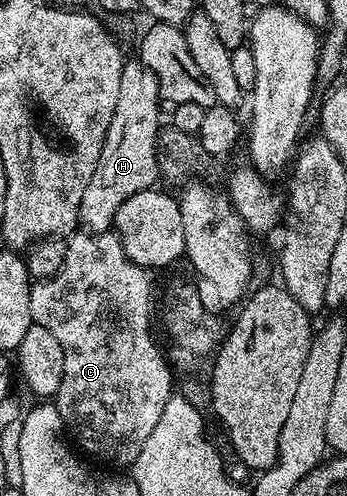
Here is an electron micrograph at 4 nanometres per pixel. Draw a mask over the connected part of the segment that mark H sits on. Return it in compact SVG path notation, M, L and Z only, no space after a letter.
M127 59L123 62L121 71L121 91L117 91L117 107L113 111L113 119L109 123L109 131L102 137L101 159L97 159L97 171L89 179L89 187L85 187L85 195L81 195L81 207L79 208L79 224L86 232L105 233L115 224L117 207L129 199L129 195L137 195L137 191L145 191L152 188L160 180L159 160L157 159L157 139L161 122L159 122L159 84L138 59Z

